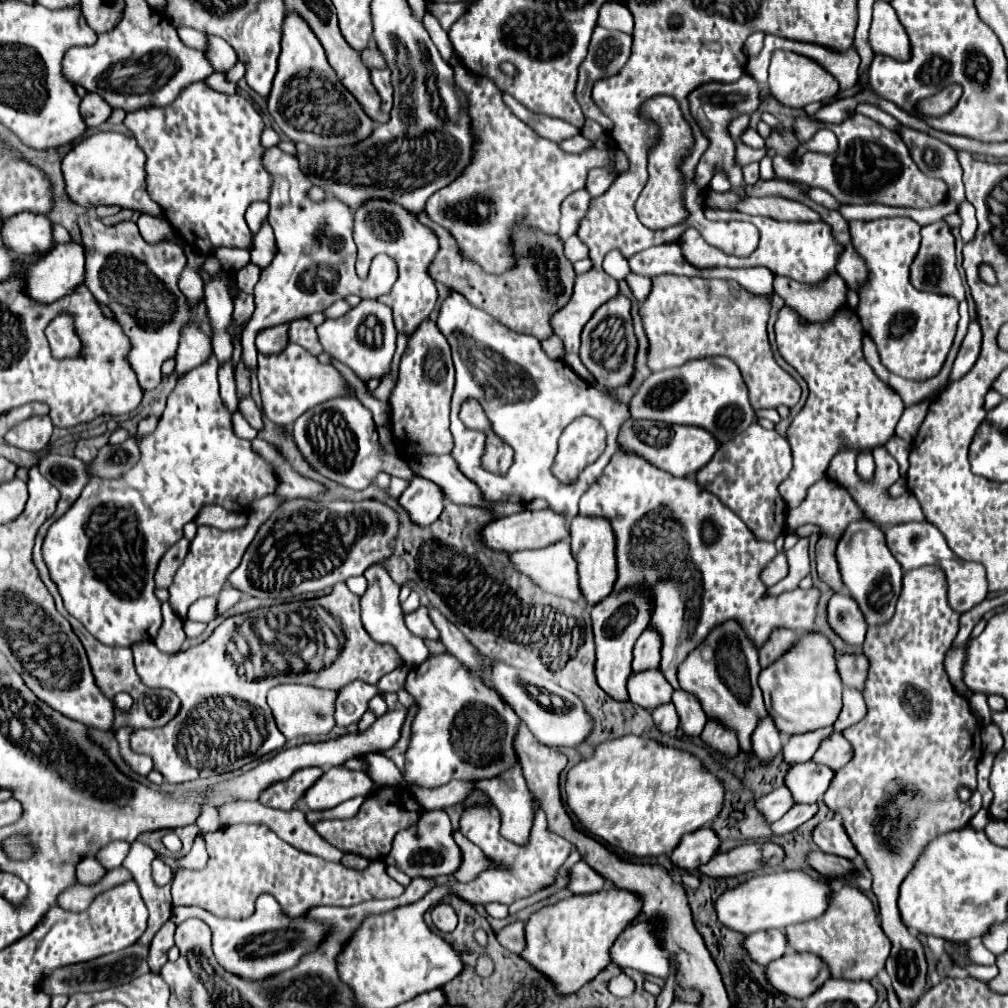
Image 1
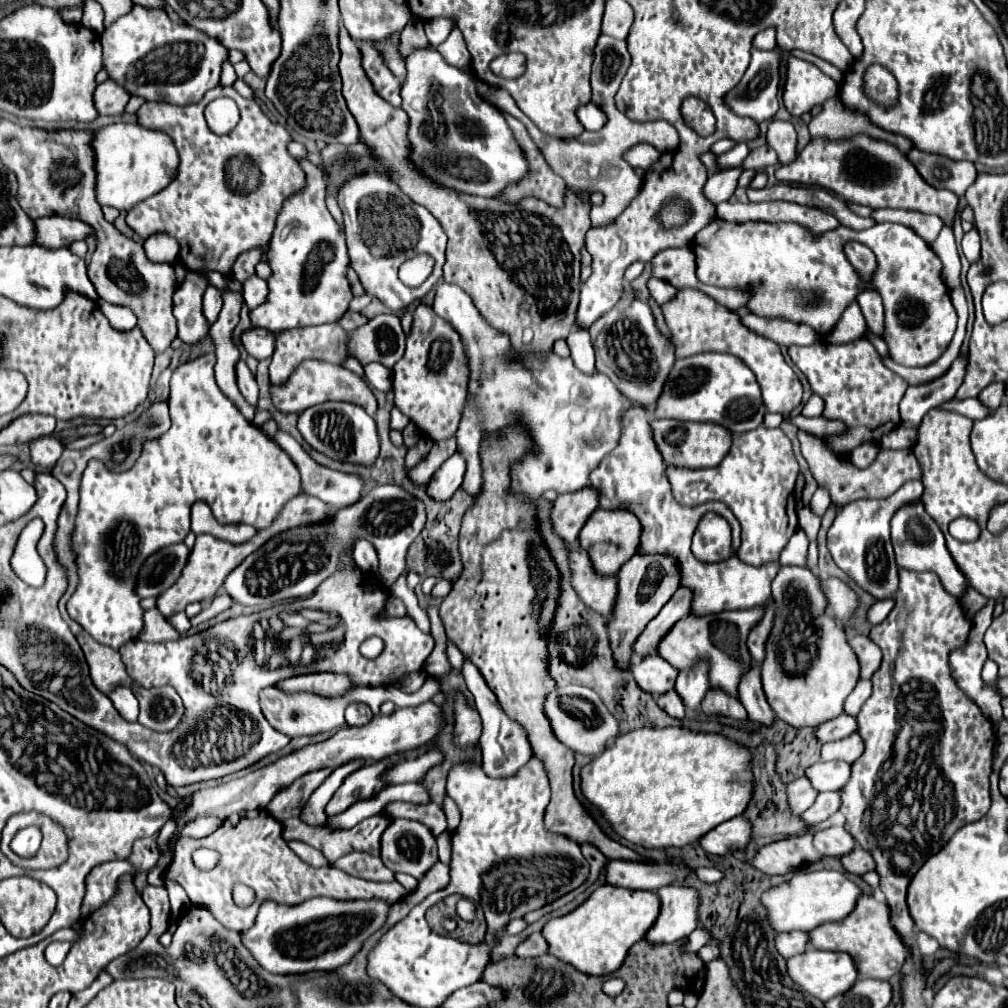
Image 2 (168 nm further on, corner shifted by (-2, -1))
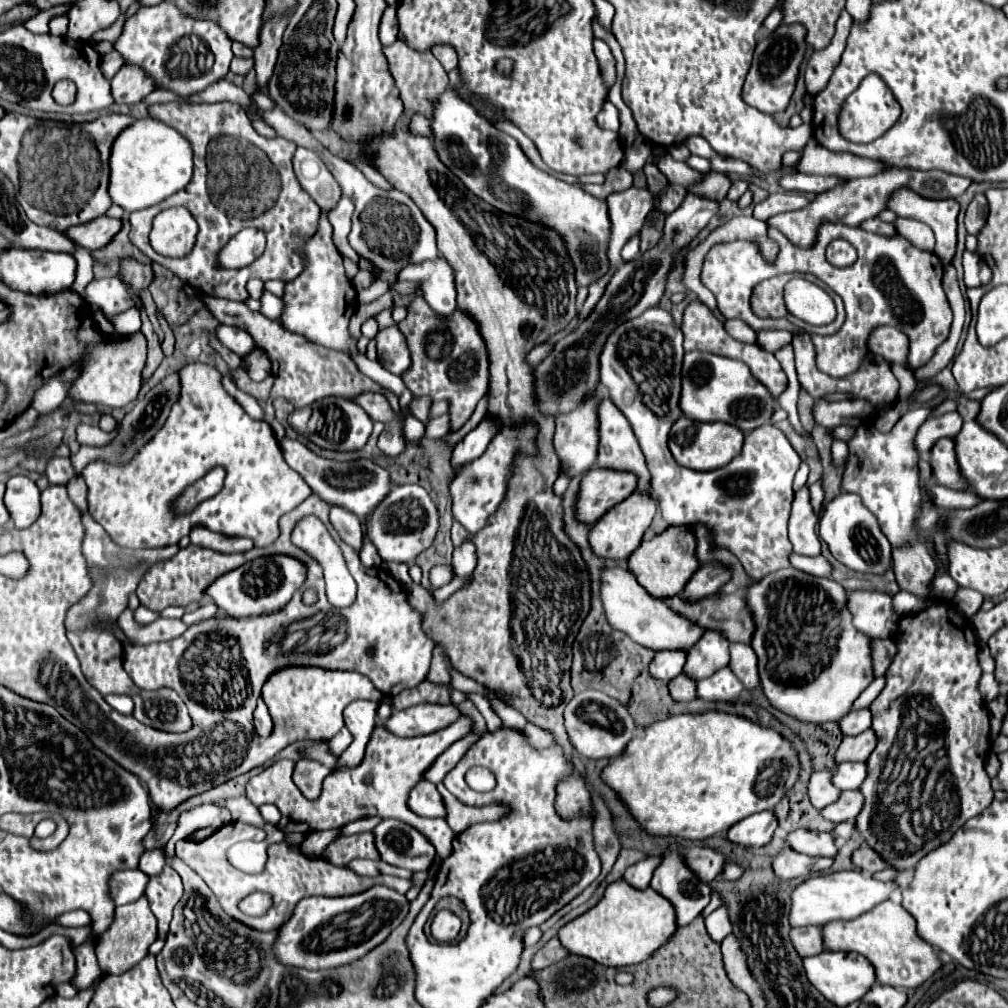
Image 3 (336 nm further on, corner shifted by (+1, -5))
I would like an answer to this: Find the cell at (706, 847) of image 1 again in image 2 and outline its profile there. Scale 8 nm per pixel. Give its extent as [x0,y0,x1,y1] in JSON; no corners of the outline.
[699,817,749,855]

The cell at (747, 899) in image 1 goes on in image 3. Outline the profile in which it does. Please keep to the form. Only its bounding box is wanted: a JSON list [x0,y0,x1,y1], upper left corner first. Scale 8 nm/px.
[790,871,898,927]

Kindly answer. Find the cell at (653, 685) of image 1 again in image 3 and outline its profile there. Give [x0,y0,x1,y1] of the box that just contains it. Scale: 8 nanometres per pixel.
[650,649,686,681]

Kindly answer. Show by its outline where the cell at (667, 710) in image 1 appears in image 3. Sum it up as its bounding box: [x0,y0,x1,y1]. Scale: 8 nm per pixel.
[670,673,696,701]

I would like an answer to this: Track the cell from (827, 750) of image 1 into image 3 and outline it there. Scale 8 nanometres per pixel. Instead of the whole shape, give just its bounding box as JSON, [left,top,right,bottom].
[836,729,878,761]

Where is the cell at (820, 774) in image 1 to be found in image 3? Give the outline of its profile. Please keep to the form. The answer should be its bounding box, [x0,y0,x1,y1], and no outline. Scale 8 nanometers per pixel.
[832,761,868,791]

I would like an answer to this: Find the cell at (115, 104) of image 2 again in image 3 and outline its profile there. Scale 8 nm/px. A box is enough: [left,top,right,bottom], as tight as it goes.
[112,65,158,103]

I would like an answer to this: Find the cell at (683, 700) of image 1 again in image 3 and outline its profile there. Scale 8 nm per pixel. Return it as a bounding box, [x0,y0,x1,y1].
[684,629,730,681]

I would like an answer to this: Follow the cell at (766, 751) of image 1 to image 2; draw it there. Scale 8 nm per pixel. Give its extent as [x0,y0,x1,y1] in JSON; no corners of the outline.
[739,667,775,727]

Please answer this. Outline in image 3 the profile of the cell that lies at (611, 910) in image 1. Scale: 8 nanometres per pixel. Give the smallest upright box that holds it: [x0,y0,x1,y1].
[560,879,676,967]

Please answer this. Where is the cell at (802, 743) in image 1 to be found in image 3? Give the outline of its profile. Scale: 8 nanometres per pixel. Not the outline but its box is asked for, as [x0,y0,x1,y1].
[840,709,872,735]

